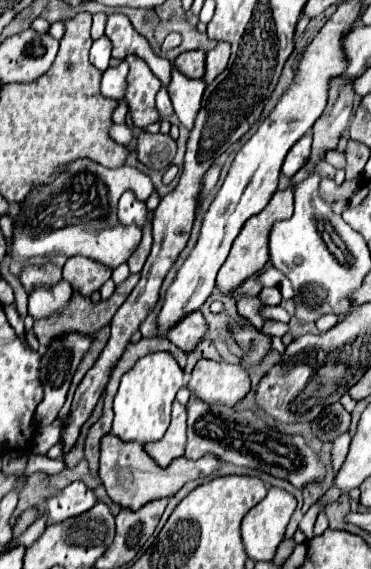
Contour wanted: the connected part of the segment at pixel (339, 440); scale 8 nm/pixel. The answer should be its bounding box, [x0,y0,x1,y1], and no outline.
[333,432,351,472]

